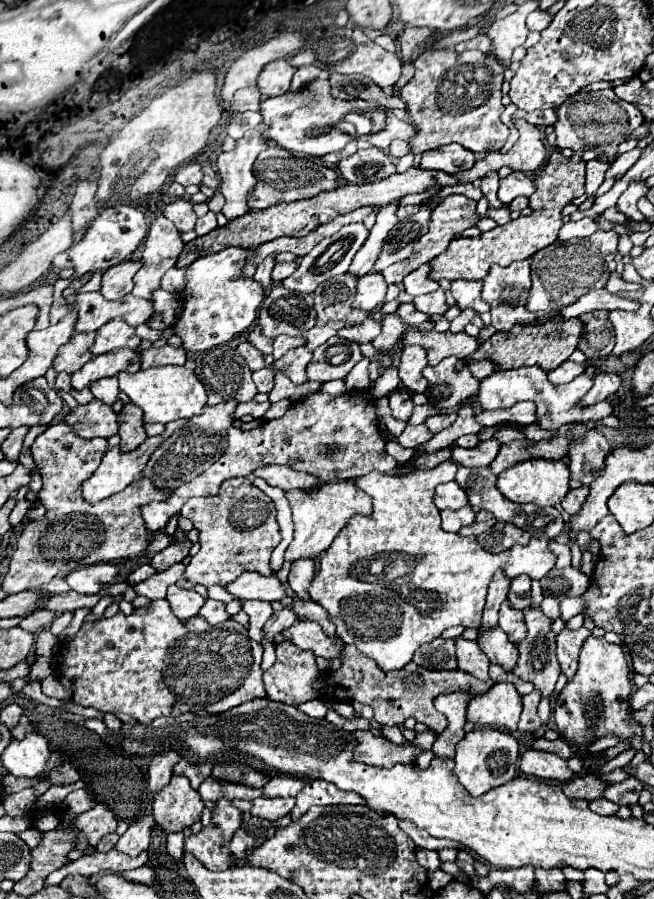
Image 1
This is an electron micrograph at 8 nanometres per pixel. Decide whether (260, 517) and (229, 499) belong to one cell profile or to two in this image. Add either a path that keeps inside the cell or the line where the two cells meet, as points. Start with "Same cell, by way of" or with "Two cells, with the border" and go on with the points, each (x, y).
Same cell, by way of (244, 512)

